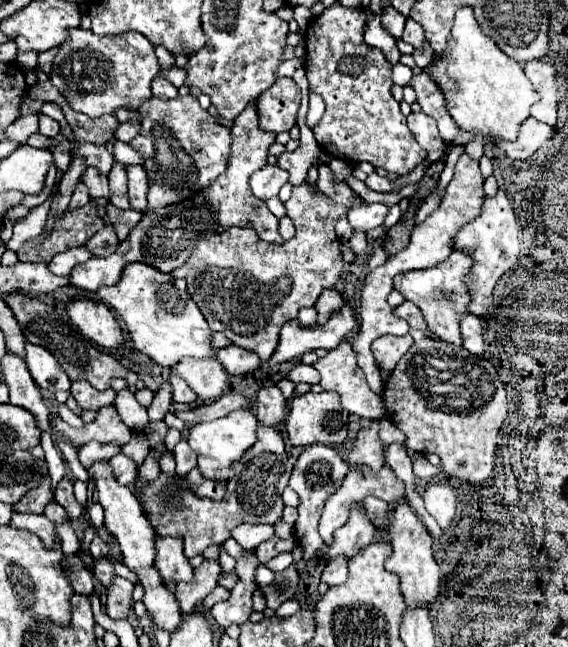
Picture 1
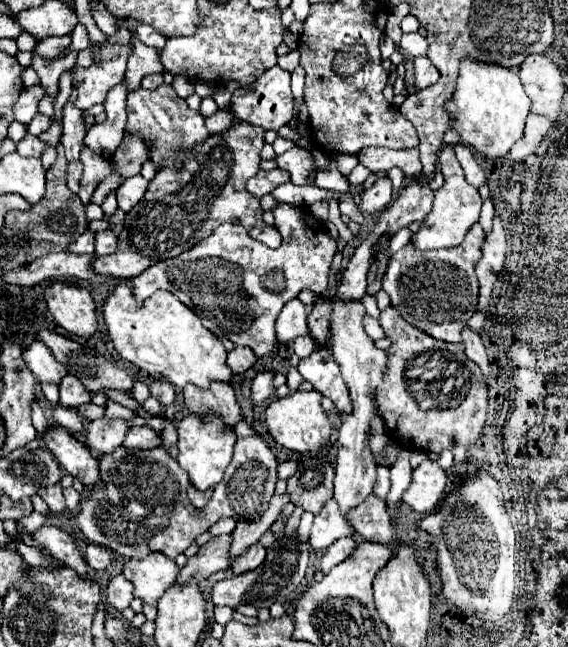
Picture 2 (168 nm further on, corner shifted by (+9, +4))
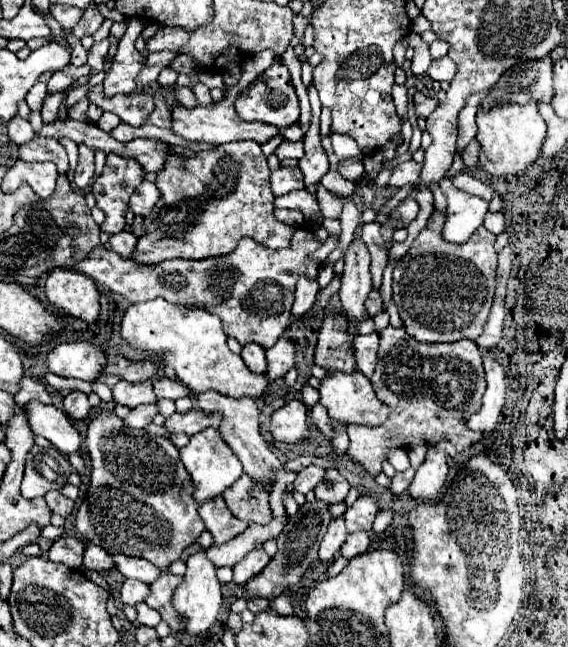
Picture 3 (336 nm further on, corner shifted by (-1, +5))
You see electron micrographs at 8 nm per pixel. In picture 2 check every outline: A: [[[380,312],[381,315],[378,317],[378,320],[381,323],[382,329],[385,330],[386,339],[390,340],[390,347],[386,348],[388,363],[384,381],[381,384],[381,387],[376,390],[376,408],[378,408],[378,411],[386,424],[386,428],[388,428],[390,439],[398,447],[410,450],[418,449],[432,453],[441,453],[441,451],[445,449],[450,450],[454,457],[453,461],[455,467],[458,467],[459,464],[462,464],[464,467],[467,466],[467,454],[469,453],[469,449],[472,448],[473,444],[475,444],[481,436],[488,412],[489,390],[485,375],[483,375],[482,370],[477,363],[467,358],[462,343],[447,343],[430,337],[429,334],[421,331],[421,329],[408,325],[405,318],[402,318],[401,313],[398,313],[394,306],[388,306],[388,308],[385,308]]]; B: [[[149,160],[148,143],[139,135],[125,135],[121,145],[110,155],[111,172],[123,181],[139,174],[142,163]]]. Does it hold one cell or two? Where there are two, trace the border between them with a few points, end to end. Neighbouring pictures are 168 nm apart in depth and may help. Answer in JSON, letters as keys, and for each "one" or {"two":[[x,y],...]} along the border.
{"A":"one","B":"one"}

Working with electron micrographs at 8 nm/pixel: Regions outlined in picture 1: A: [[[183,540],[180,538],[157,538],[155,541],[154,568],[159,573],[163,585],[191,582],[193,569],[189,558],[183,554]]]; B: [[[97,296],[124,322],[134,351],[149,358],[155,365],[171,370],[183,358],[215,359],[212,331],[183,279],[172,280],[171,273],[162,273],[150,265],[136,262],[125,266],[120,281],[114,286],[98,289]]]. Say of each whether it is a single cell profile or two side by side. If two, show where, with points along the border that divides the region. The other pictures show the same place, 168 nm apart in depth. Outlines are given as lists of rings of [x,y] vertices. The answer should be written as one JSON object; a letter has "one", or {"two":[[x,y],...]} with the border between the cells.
{"A":"one","B":"one"}

